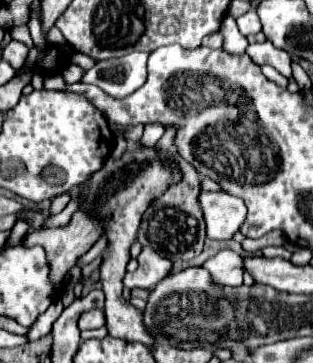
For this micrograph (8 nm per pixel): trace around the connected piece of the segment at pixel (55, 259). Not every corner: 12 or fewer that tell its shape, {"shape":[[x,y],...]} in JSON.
{"shape":[[75,212],[63,228],[29,232],[23,246],[43,246],[51,284],[63,278],[103,234]]}

